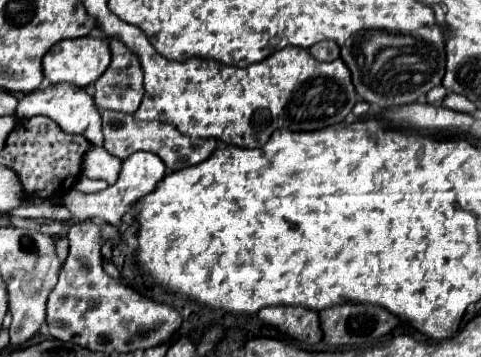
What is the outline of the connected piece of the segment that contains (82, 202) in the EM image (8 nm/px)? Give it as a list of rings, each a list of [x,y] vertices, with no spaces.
[[[137,151],[133,155],[129,155],[123,165],[121,165],[121,173],[119,173],[119,179],[115,185],[107,187],[105,191],[99,191],[99,193],[91,193],[91,195],[85,195],[85,193],[79,193],[79,191],[69,191],[67,197],[65,197],[65,207],[73,213],[73,219],[81,221],[81,219],[87,219],[87,217],[99,217],[111,225],[115,225],[117,229],[121,229],[121,219],[123,215],[137,203],[141,201],[145,195],[149,195],[151,191],[155,191],[155,183],[159,183],[159,179],[163,179],[165,175],[165,165],[163,161],[153,155],[153,153],[143,153],[143,151]]]

